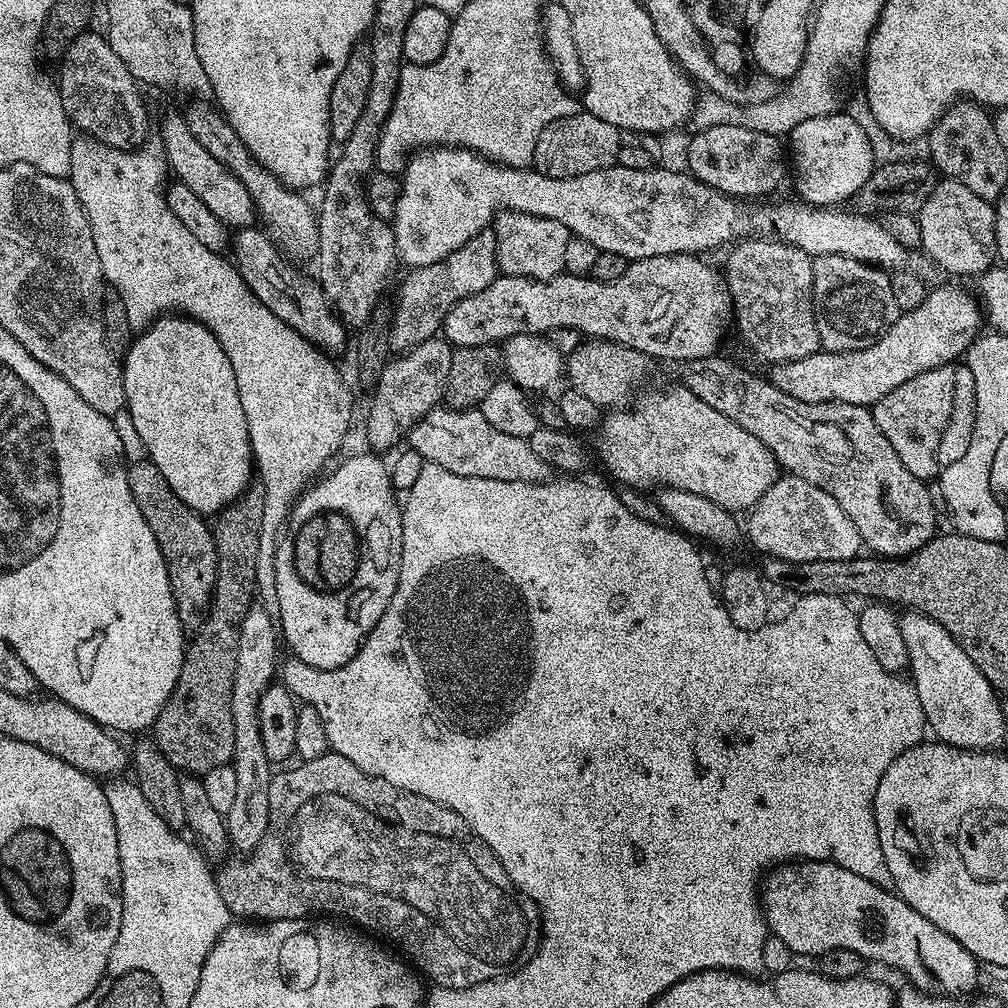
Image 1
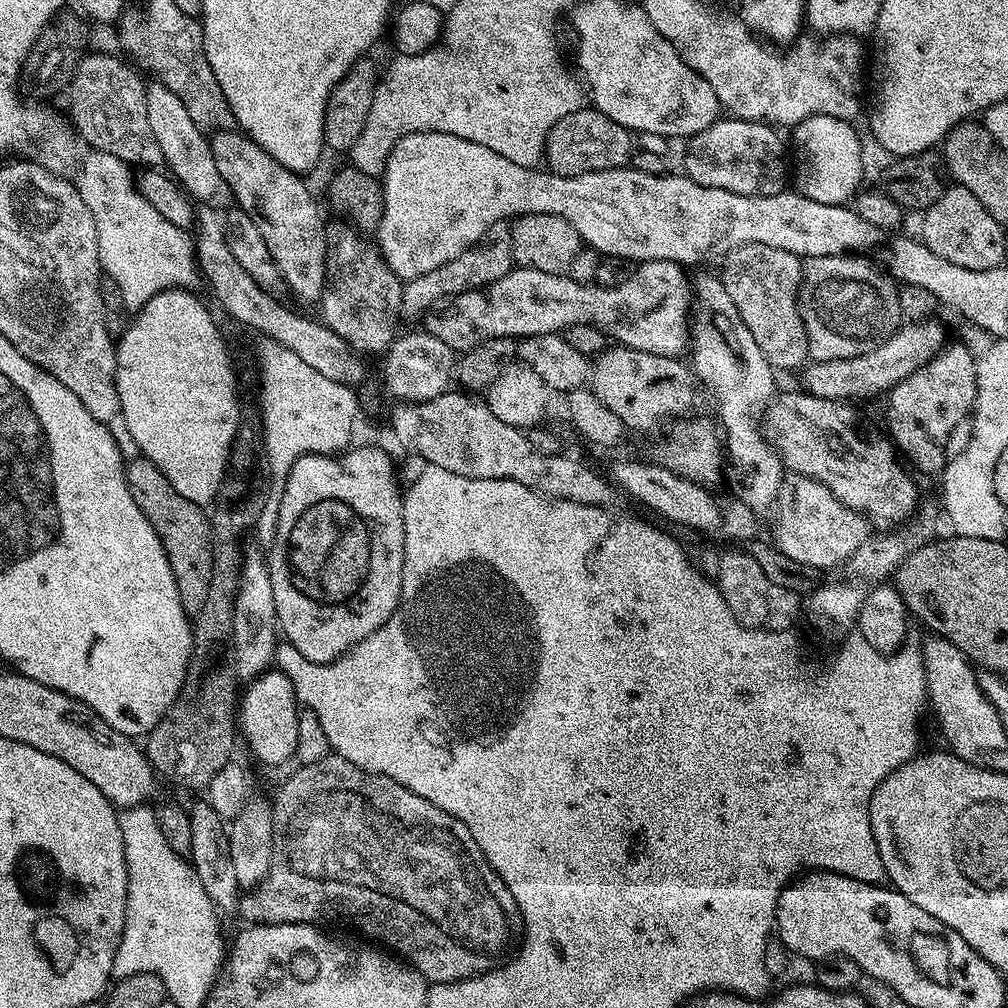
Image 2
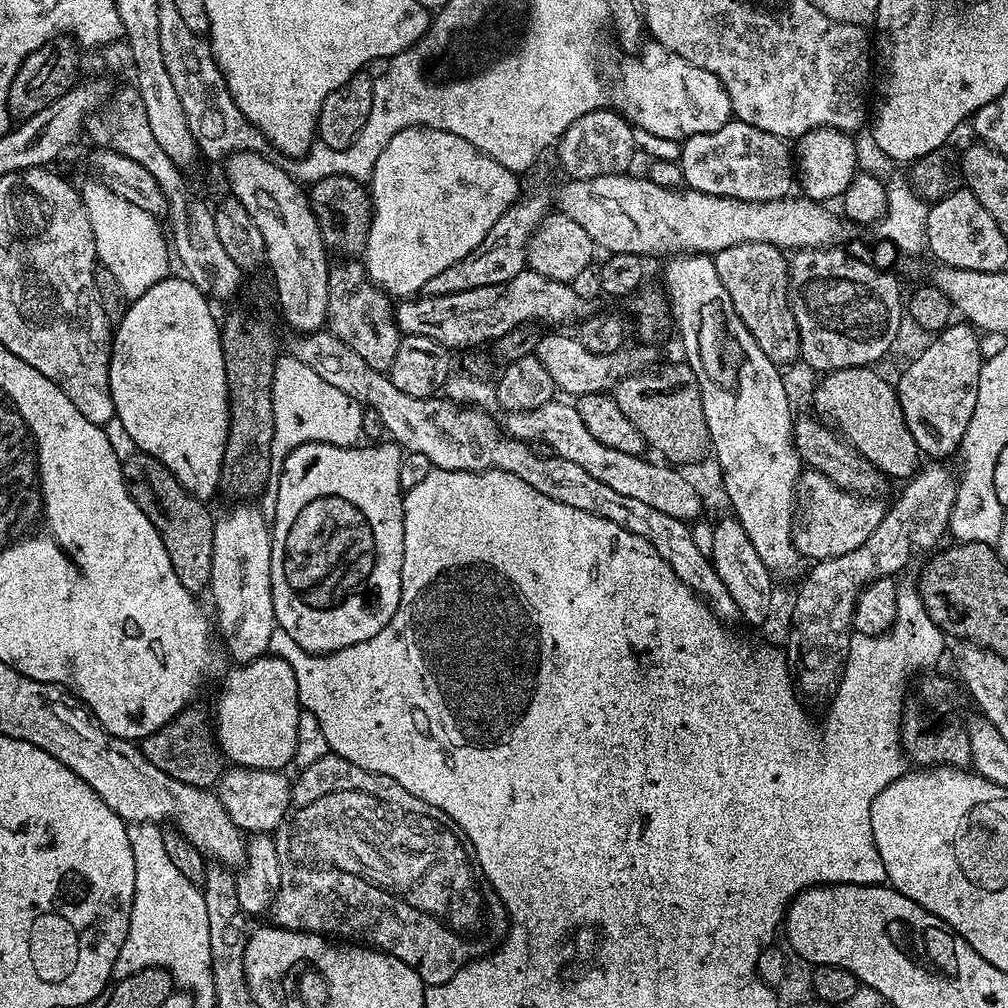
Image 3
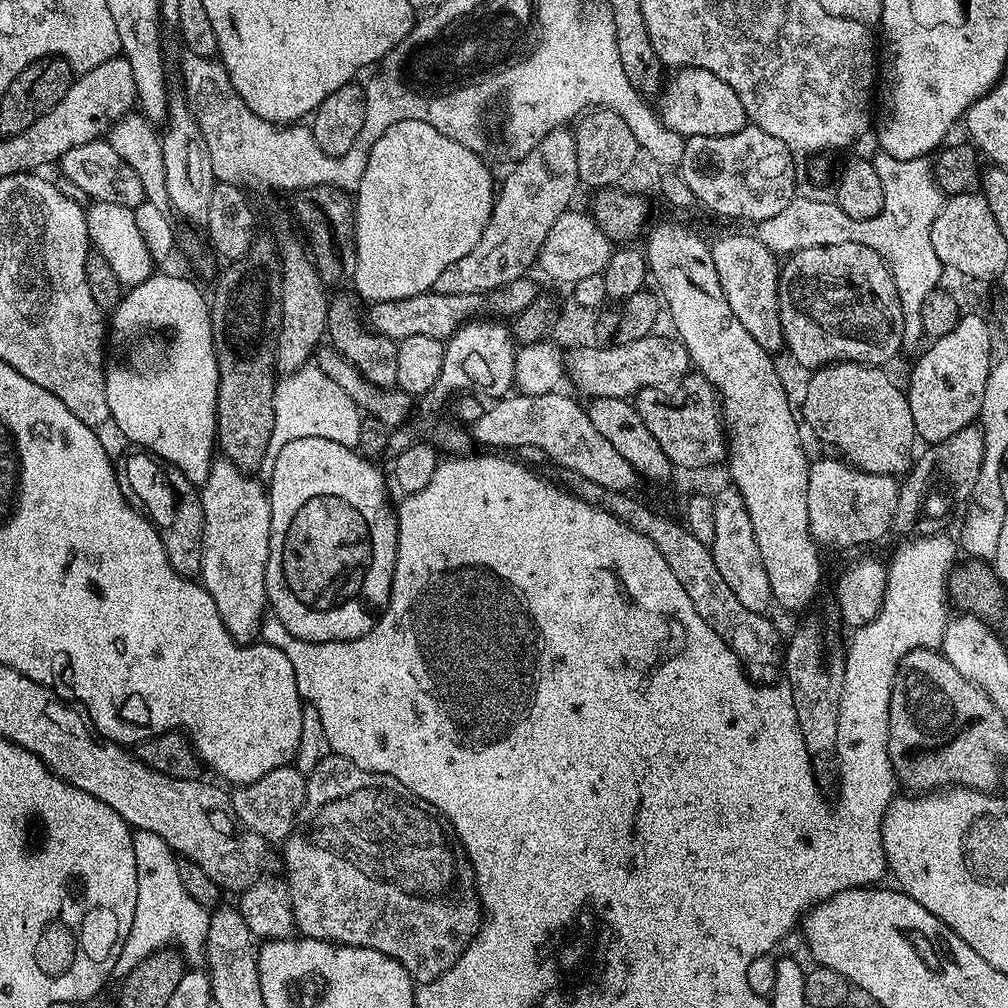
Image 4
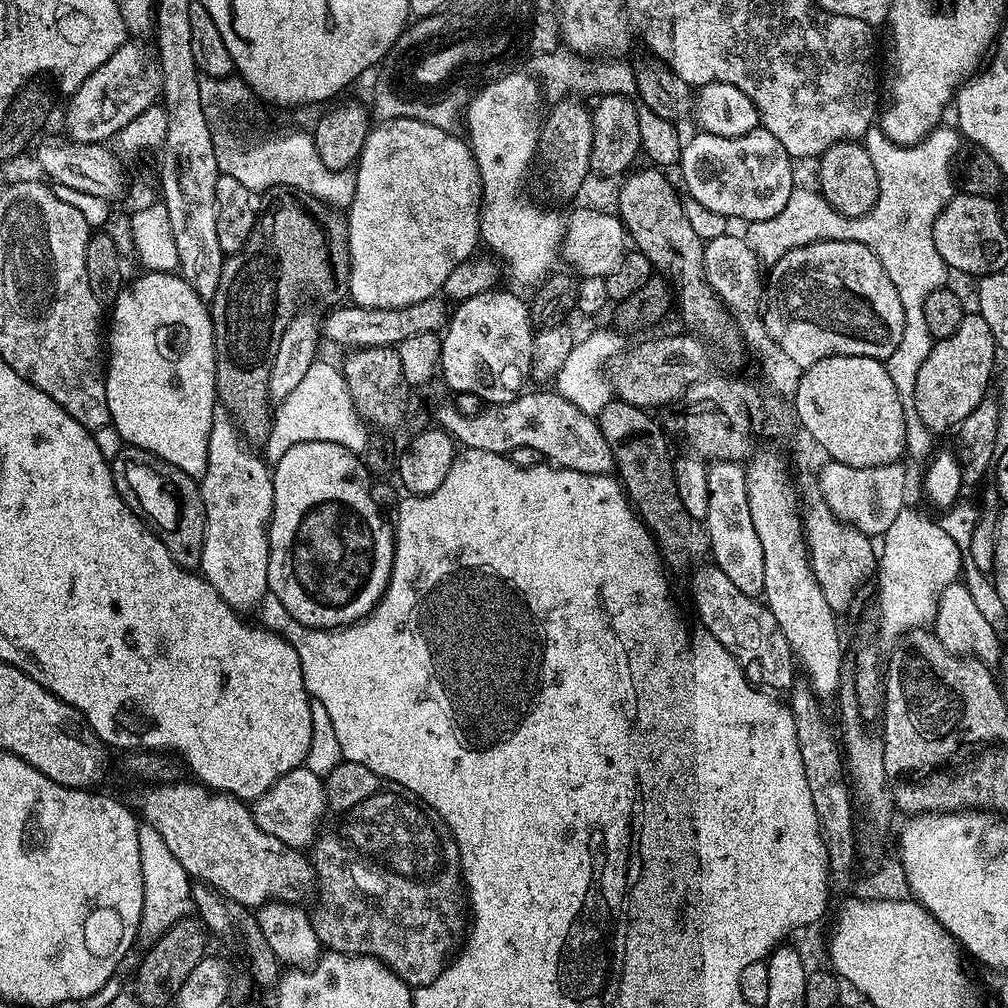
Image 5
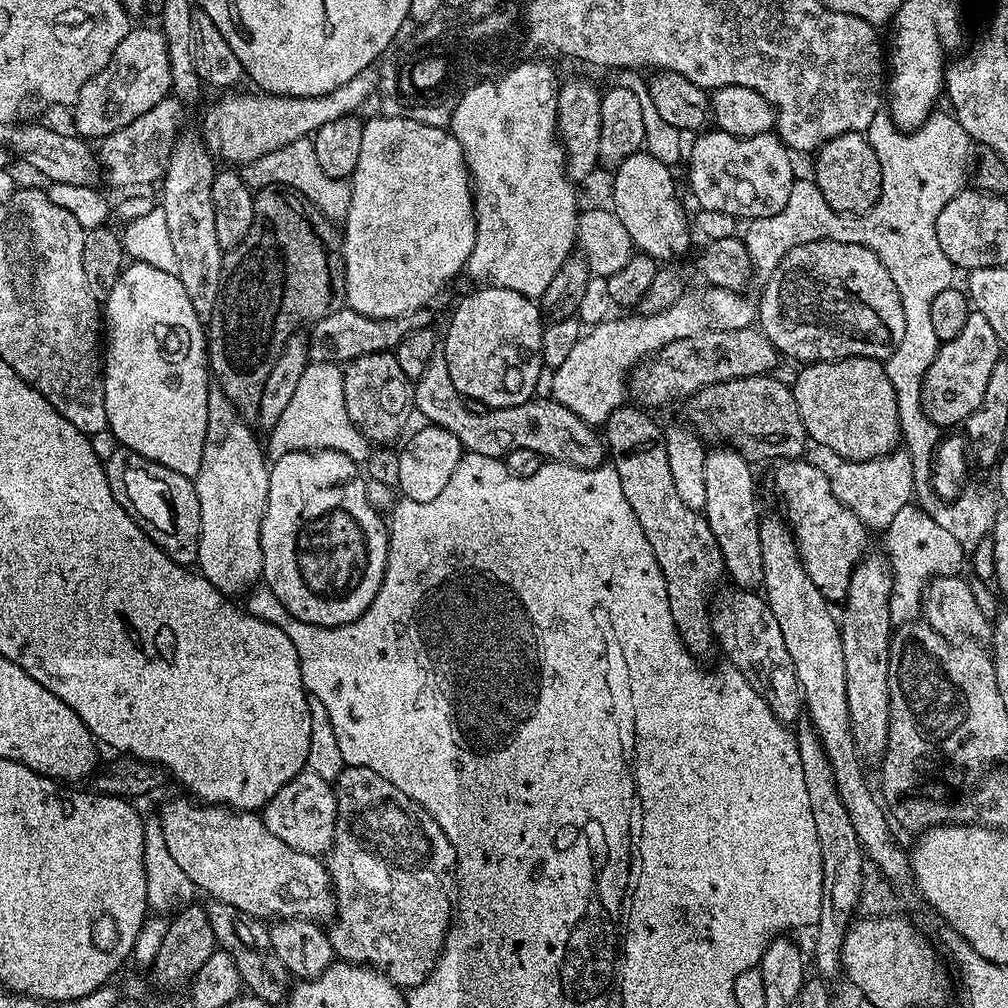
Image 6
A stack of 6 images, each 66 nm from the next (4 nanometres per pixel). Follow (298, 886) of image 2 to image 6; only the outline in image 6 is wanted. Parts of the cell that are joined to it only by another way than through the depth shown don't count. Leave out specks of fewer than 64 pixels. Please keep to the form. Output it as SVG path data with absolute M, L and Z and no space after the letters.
M346 766L334 781L334 791L336 838L326 856L332 891L336 893L333 928L327 929L330 946L341 961L371 966L401 990L417 988L434 970L444 949L444 940L450 935L458 849L422 805L402 794L386 778L374 774L374 770Z

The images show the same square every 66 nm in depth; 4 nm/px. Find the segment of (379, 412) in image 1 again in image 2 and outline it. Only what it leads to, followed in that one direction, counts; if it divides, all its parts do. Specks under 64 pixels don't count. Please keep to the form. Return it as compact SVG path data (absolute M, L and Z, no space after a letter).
M417 330L409 336L397 335L392 341L384 360L383 387L387 395L393 396L396 402L419 402L438 398L443 392L449 391L454 380L454 353L442 338L434 338L429 332Z

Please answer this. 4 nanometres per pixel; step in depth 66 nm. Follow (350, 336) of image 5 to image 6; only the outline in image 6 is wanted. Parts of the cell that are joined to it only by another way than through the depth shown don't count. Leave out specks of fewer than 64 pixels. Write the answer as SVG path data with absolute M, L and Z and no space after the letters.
M341 306L335 312L331 312L329 316L323 316L321 320L317 320L311 325L308 355L316 362L327 361L329 348L337 356L333 356L337 361L351 362L366 354L394 350L402 342L402 338L406 338L406 334L412 332L413 328L427 328L433 323L428 311L427 307L422 307L411 316L375 320L366 314L358 314L353 308Z

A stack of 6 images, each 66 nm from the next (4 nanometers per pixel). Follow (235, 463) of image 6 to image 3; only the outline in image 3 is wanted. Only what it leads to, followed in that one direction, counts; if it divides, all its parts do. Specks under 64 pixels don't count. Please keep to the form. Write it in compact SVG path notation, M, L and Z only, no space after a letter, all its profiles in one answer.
M236 502L233 503L233 508L228 508L225 510L224 513L221 514L221 516L217 515L215 517L212 529L214 530L214 538L212 539L212 578L210 581L210 593L212 592L212 600L214 603L216 603L216 616L214 612L214 620L215 623L218 625L218 632L220 635L220 632L222 635L224 635L224 644L226 647L228 647L228 652L230 655L233 656L234 659L233 661L239 662L240 664L248 664L251 662L251 660L257 660L260 656L265 655L265 653L268 652L268 647L270 646L270 634L274 634L274 630L276 627L278 627L276 623L276 615L274 614L274 598L272 597L272 587L270 586L270 554L272 553L272 533L270 531L270 524L269 521L266 519L265 516L265 521L264 521L264 516L262 513L259 512L258 509L255 508L255 503L252 502Z

